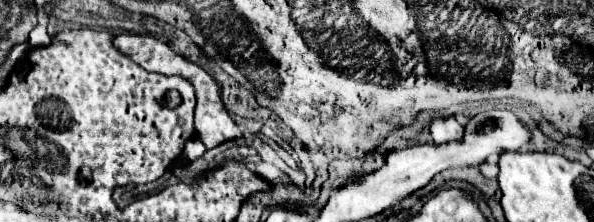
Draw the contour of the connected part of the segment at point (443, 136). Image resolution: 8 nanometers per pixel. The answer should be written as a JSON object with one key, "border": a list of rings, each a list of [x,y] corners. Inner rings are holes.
{"border":[[[449,116],[449,118],[435,118],[429,124],[429,132],[431,132],[433,142],[441,144],[441,142],[449,142],[449,140],[461,140],[463,126],[453,116]]]}

